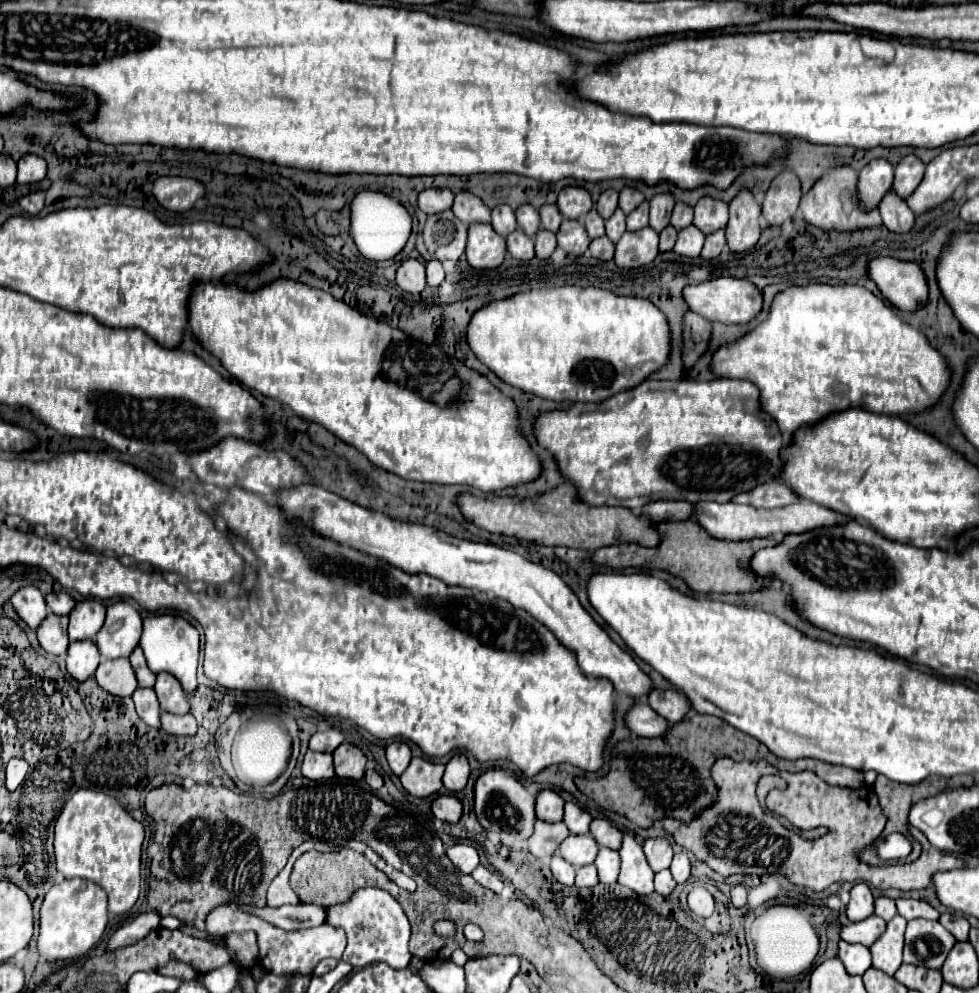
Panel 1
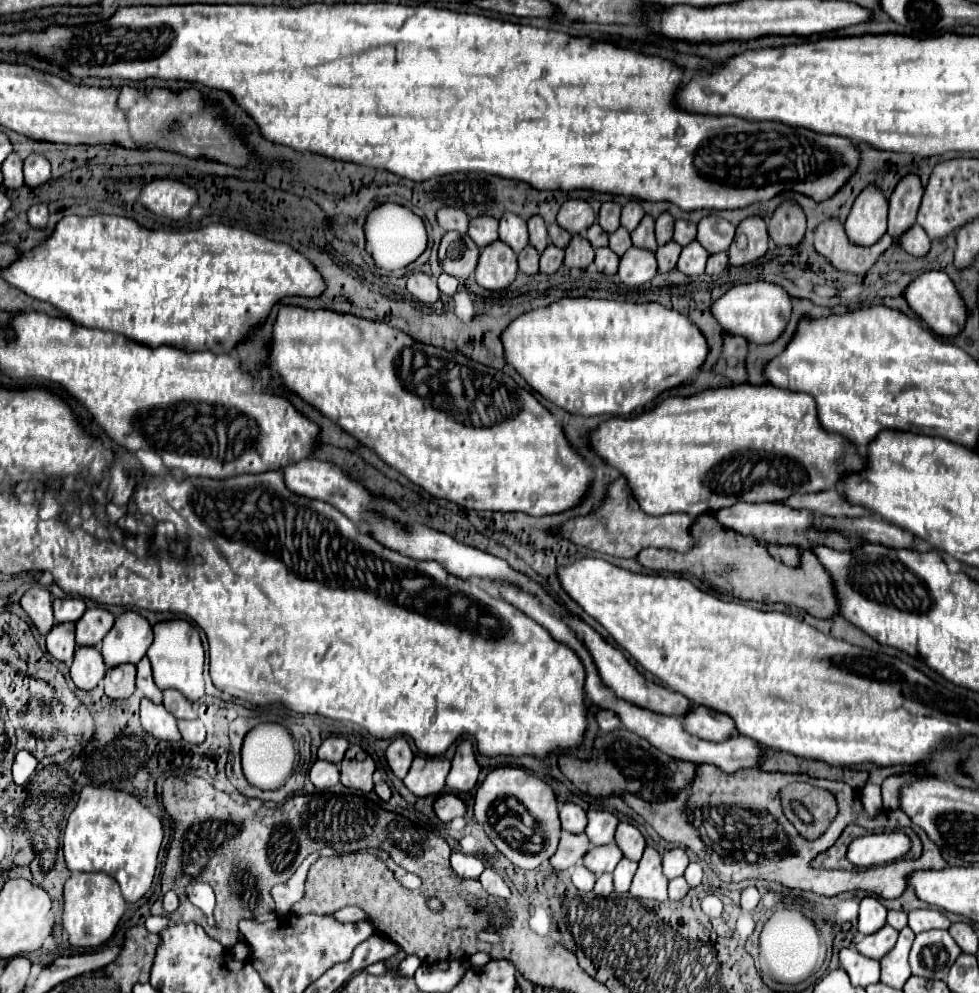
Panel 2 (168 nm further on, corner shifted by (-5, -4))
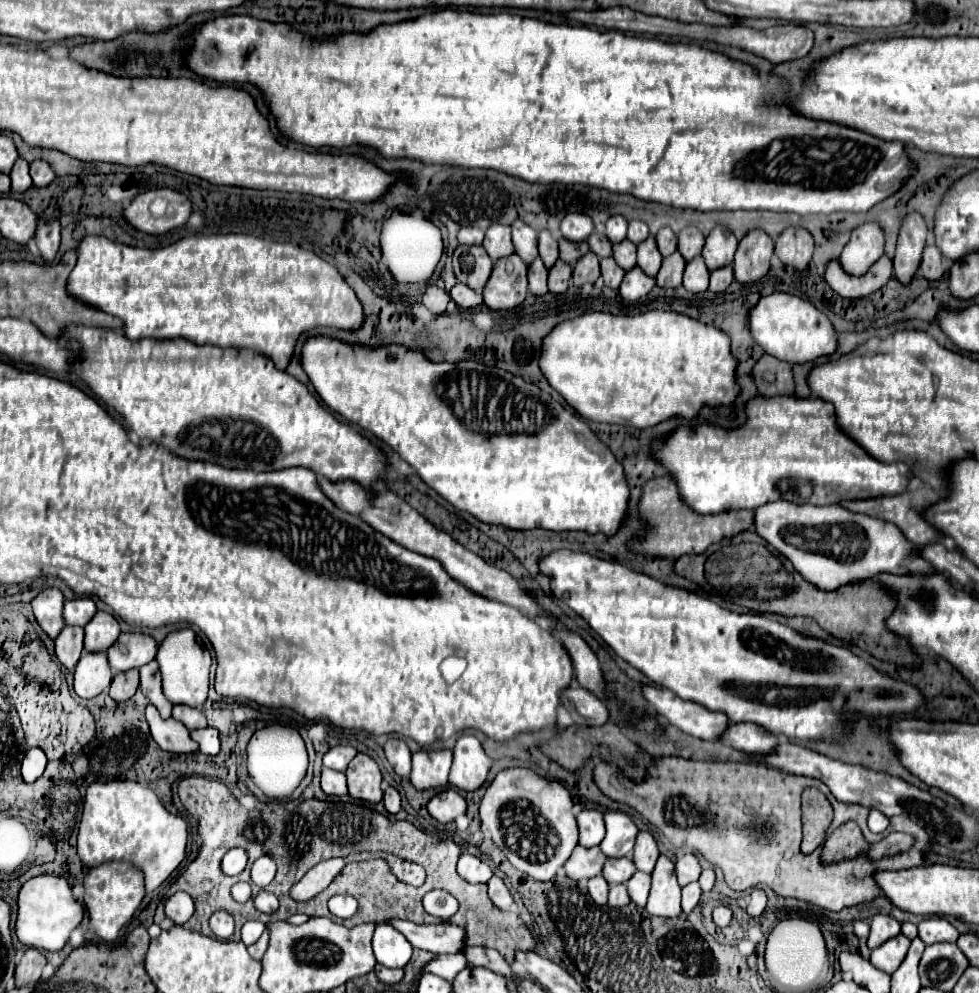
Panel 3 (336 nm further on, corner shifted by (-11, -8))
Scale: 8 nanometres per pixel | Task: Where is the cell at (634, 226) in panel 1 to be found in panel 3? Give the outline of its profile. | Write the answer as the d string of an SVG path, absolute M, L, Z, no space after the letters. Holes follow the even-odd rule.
M649 235L649 237L637 247L637 265L639 265L645 273L655 275L655 273L659 271L659 267L661 267L661 261L663 261L663 257L661 257L661 253L659 253L659 249L657 249L655 237Z

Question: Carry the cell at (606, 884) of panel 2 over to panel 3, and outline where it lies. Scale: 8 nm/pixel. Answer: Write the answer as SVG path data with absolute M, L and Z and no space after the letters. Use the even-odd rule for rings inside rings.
M621 883L621 885L613 885L611 889L609 889L609 905L611 907L623 907L623 905L627 905L631 899L629 899L629 895L627 895L627 887Z

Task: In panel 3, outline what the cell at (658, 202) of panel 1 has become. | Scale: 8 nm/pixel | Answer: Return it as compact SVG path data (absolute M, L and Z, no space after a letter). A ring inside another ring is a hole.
M663 227L663 229L655 235L655 239L657 239L659 251L661 251L663 257L667 257L667 255L671 255L671 253L677 251L677 235L671 231L671 227Z

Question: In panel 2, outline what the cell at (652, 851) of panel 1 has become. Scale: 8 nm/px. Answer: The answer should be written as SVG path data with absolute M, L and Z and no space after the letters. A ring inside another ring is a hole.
M671 849L671 851L667 851L665 855L663 855L663 873L665 873L665 877L669 877L669 879L675 879L675 877L681 877L683 873L685 873L685 869L687 869L687 865L689 865L689 857L687 857L687 853L683 851L683 849Z

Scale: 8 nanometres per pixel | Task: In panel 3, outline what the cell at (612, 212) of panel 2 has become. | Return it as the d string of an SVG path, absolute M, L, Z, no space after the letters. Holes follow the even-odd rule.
M611 215L607 221L607 237L611 243L619 243L627 237L627 221L623 215Z

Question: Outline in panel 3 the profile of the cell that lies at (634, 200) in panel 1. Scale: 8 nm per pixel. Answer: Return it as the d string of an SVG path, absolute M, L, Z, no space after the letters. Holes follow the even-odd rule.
M629 221L629 233L627 233L629 241L633 241L635 245L639 245L647 237L649 237L649 227L643 221Z

